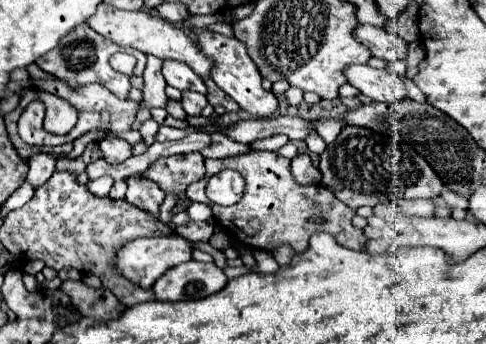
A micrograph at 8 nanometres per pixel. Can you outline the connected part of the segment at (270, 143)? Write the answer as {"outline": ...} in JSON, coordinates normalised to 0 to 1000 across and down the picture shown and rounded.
{"outline":[[[558,395],[558,401],[545,401],[545,407],[533,407],[521,419],[521,430],[537,430],[537,436],[574,436],[578,424],[586,424],[595,413],[595,401],[586,395]]]}

